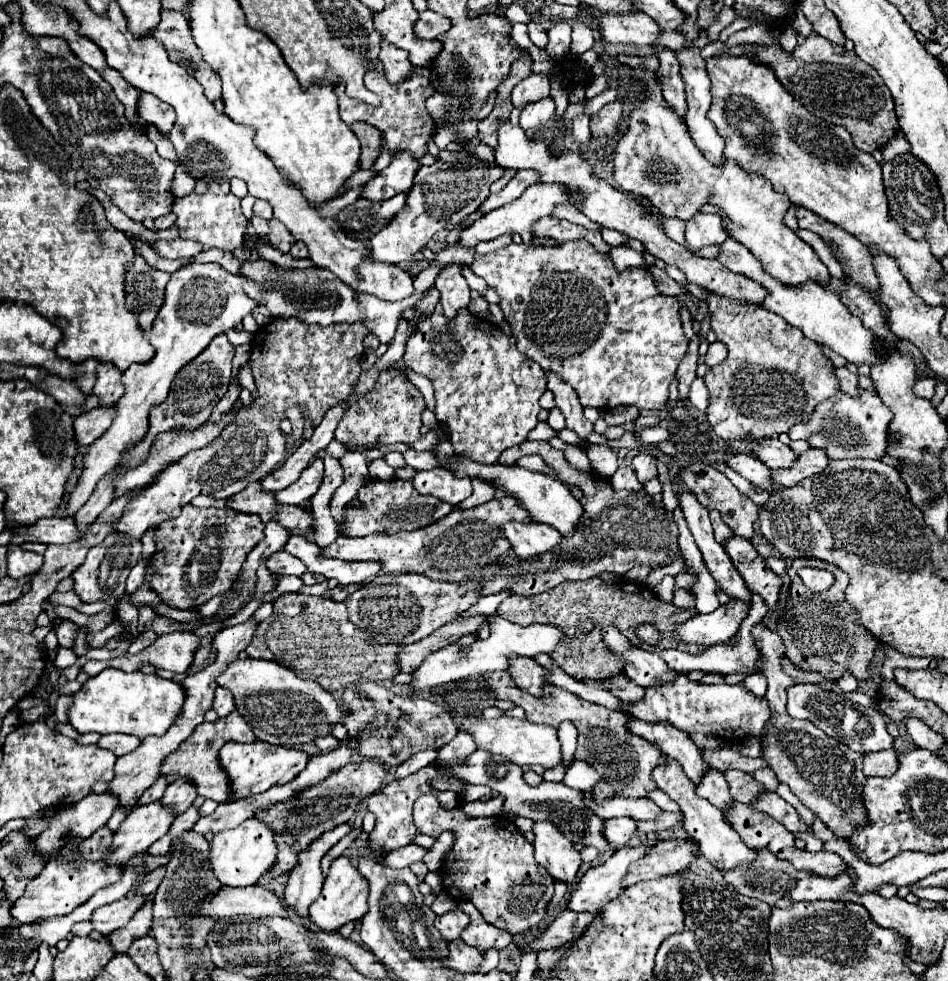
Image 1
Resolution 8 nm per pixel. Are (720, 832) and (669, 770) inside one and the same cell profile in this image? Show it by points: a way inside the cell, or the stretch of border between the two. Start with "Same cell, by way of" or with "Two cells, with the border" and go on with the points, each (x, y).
Same cell, by way of (691, 800)

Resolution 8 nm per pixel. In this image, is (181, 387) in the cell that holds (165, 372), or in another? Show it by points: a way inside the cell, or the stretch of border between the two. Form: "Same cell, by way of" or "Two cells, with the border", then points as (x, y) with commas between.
Two cells, with the border (148, 431), (149, 414), (152, 407), (166, 402), (172, 381), (180, 372), (180, 369), (200, 355), (212, 341)

